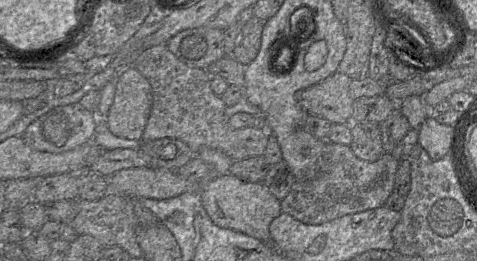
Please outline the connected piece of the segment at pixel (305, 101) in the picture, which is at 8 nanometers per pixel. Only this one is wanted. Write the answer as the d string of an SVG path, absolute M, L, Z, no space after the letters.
M335 72L323 81L296 93L299 105L309 114L332 124L350 123L354 99L349 94L351 78Z

